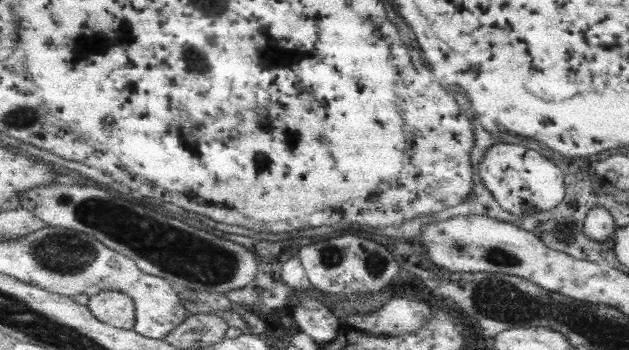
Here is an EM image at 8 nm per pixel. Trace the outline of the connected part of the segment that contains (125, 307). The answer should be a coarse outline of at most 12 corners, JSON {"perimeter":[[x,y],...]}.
{"perimeter":[[104,291],[90,298],[102,323],[134,329],[136,306],[130,295]]}

